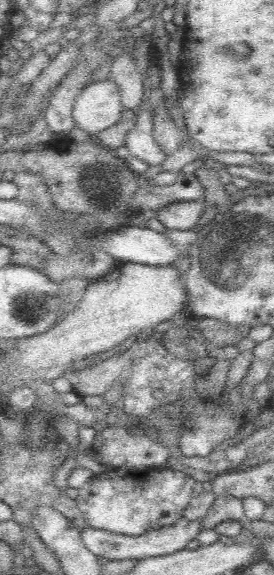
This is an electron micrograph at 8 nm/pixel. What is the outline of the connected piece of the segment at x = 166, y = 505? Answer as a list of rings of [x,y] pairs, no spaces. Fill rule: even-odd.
[[[167,465],[166,467],[154,466],[154,468],[151,466],[134,466],[134,468],[126,468],[125,466],[109,467],[109,471],[94,475],[88,482],[84,483],[78,489],[79,493],[75,501],[80,512],[84,515],[84,521],[86,521],[88,527],[107,530],[116,534],[136,536],[144,534],[150,529],[171,525],[182,517],[190,499],[194,496],[192,493],[194,482],[195,479],[185,472],[172,470]]]

